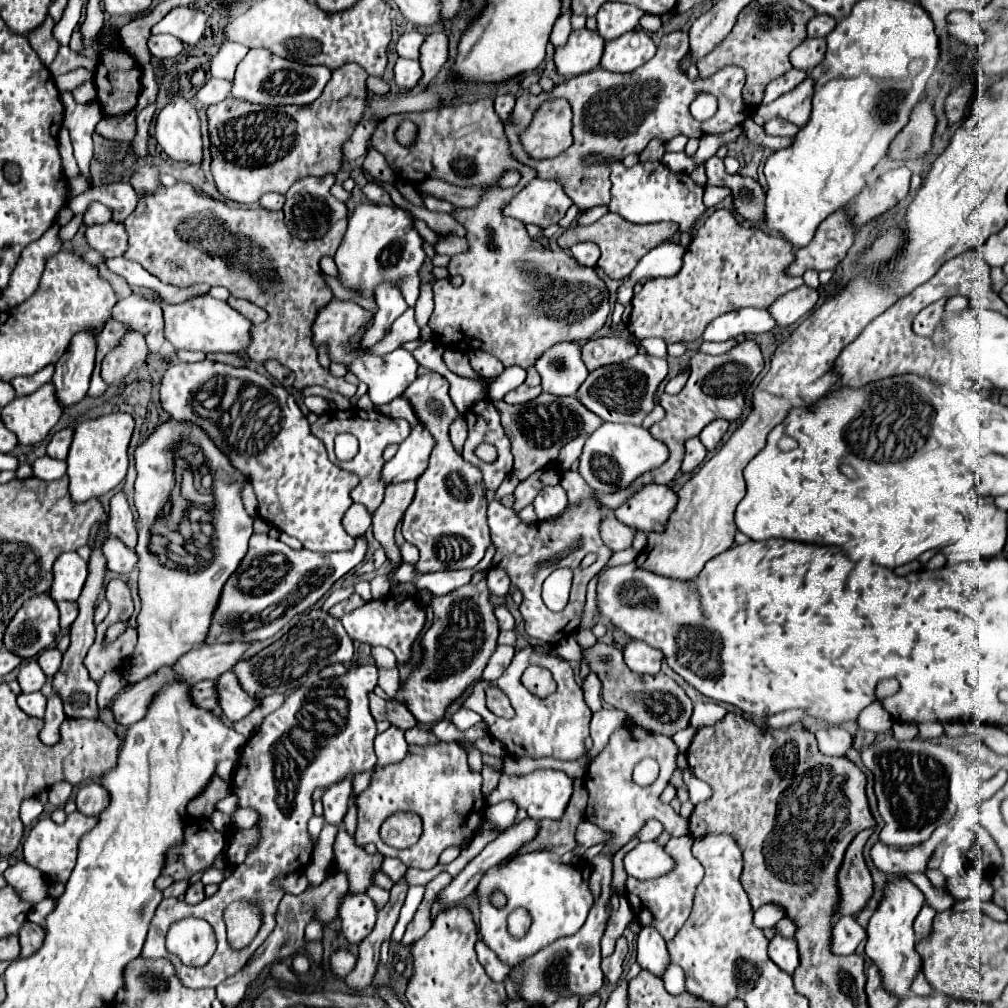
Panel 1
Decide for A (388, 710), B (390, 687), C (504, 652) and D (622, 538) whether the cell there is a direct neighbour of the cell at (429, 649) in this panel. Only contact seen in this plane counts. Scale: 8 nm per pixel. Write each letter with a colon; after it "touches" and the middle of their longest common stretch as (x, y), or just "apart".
A: touches (407, 709)
B: touches (396, 692)
C: touches (487, 663)
D: apart

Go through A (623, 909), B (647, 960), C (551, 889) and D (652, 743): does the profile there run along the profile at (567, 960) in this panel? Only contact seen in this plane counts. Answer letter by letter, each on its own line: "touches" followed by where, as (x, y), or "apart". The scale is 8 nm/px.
A: touches (603, 931)
B: apart
C: touches (579, 927)
D: touches (611, 850)

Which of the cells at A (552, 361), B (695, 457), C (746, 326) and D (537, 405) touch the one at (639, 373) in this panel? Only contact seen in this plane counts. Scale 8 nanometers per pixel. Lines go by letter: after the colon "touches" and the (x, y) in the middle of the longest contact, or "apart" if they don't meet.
A: touches (581, 383)
B: apart
C: apart
D: touches (588, 408)

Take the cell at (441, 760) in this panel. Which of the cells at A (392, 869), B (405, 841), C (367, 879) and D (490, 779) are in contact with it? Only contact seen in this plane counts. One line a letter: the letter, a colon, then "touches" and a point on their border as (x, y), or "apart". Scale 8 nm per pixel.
A: touches (397, 858)
B: touches (390, 816)
C: touches (356, 842)
D: touches (480, 788)

